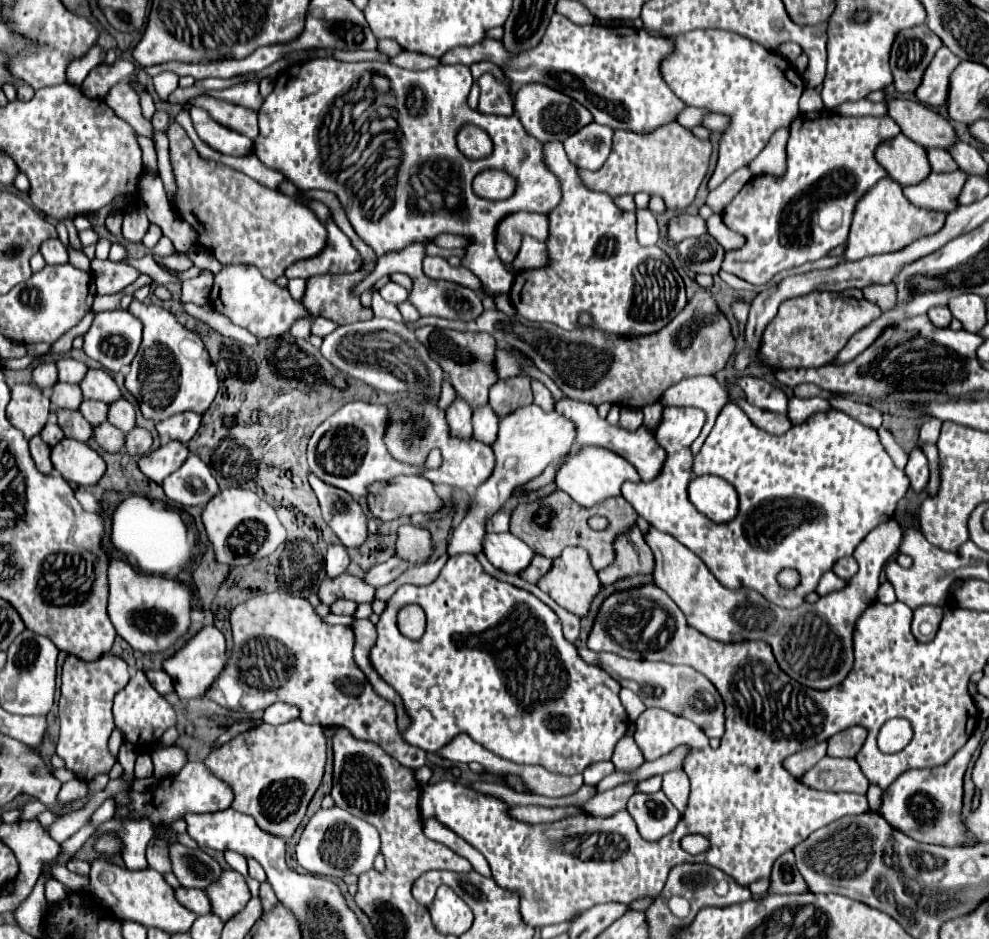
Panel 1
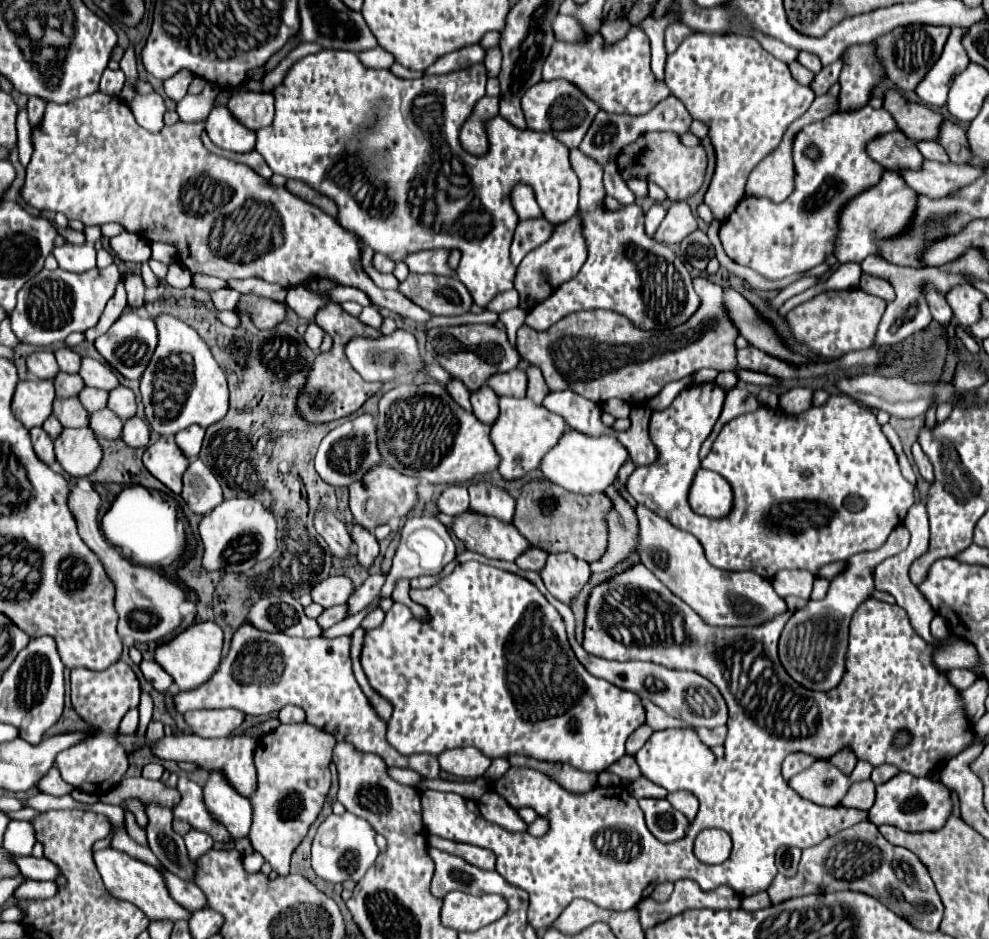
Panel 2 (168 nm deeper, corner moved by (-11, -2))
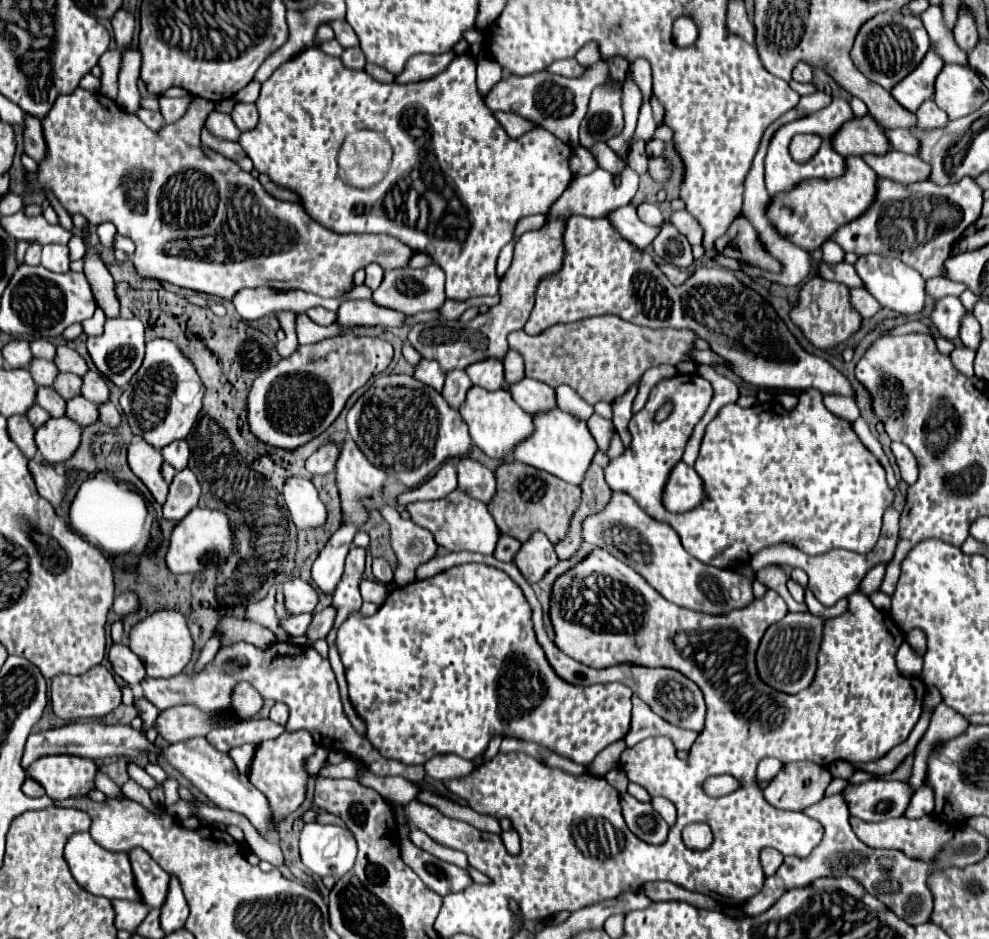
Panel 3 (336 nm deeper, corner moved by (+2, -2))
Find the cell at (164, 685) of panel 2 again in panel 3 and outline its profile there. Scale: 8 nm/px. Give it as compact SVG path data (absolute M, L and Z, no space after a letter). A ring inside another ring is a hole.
M114 643L110 647L108 659L112 663L114 673L120 675L128 685L138 685L146 677L142 661L124 643Z

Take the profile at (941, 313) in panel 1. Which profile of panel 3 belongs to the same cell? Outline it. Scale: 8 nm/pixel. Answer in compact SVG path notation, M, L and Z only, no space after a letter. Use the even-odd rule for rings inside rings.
M862 255L858 257L858 263L854 263L858 277L862 279L866 291L886 309L892 309L896 313L908 315L908 313L920 313L924 309L924 279L918 275L918 271L906 267L900 259L886 259L882 255Z

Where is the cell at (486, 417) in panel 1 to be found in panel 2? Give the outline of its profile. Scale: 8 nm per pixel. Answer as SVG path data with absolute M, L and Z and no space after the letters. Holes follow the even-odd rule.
M483 385L479 391L471 393L471 403L473 403L475 417L481 423L485 423L485 425L495 423L495 419L499 415L499 401L497 401L495 391L491 391L491 387Z

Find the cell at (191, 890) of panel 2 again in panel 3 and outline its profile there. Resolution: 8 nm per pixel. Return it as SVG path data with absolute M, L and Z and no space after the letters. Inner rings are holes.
M132 849L128 855L138 895L142 895L142 903L160 909L168 891L168 873L162 867L158 867L158 863L154 863L154 859L150 859L150 855L144 849Z

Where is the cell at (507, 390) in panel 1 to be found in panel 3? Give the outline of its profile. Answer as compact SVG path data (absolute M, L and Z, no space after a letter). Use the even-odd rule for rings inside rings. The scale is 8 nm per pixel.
M484 359L484 361L472 363L470 367L466 367L466 373L474 385L480 385L488 391L500 389L504 385L504 367L502 367L502 361L496 361L496 359Z

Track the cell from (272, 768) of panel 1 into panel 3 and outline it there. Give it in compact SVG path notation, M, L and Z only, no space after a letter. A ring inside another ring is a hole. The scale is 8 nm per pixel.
M286 731L278 739L264 741L256 747L256 755L248 779L256 789L260 789L268 797L272 817L276 823L280 823L284 817L288 817L302 805L306 795L306 783L308 783L308 773L304 771L304 759L310 757L314 751L316 745L310 739L308 731L294 731L294 733Z

